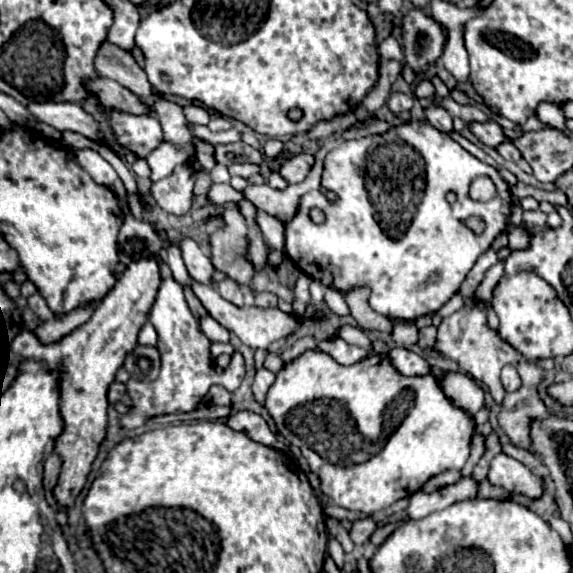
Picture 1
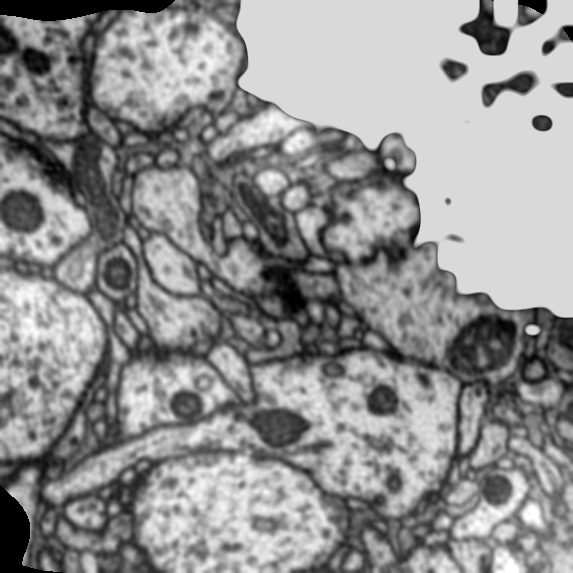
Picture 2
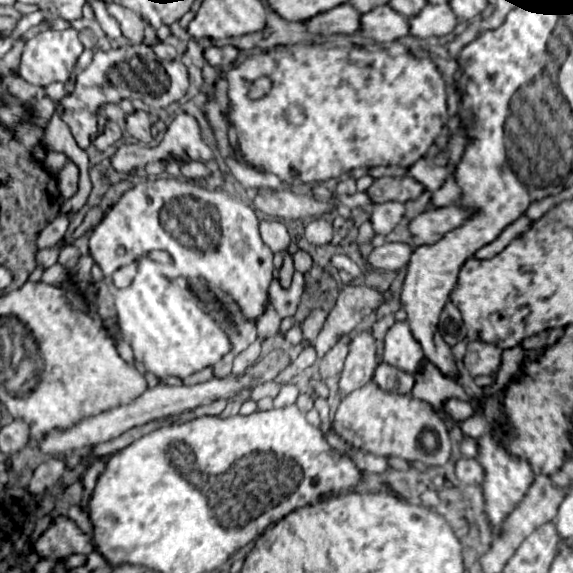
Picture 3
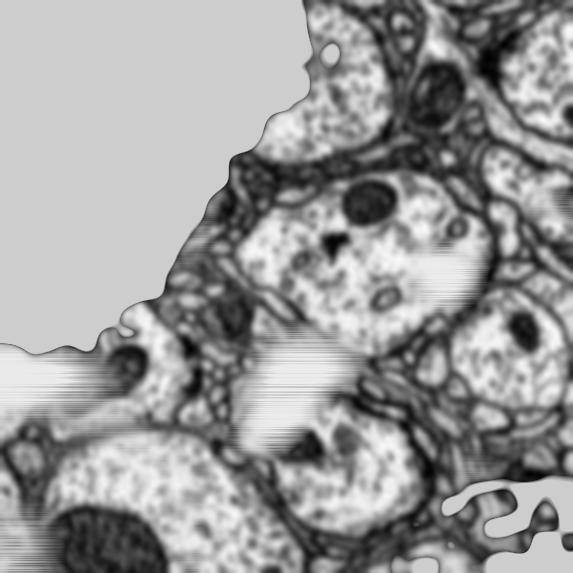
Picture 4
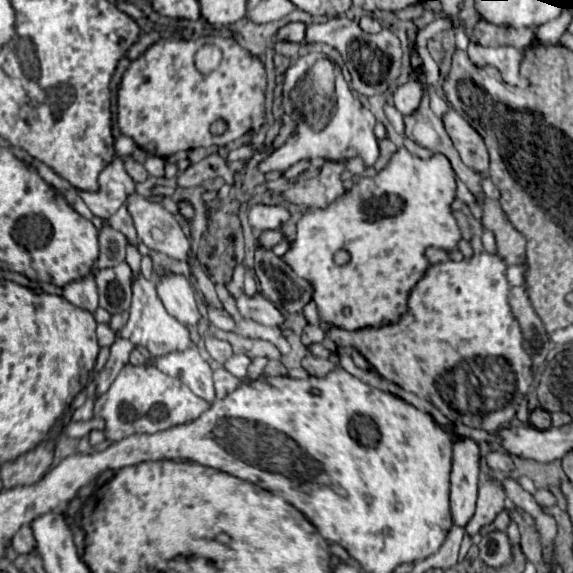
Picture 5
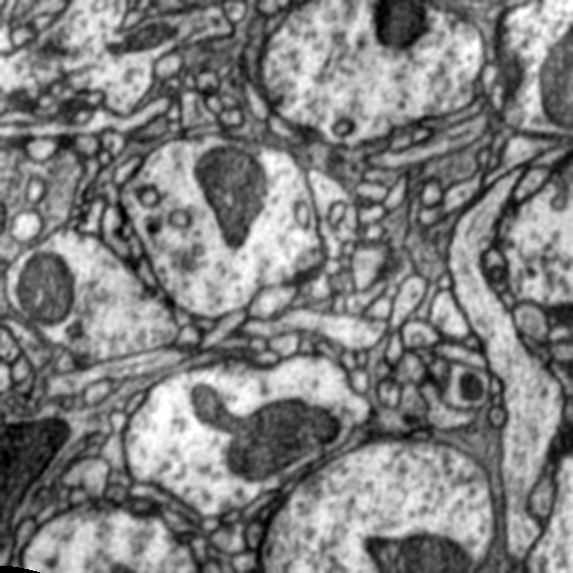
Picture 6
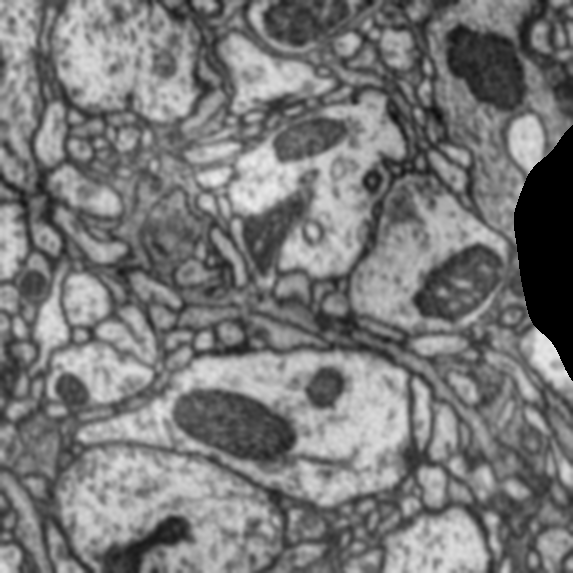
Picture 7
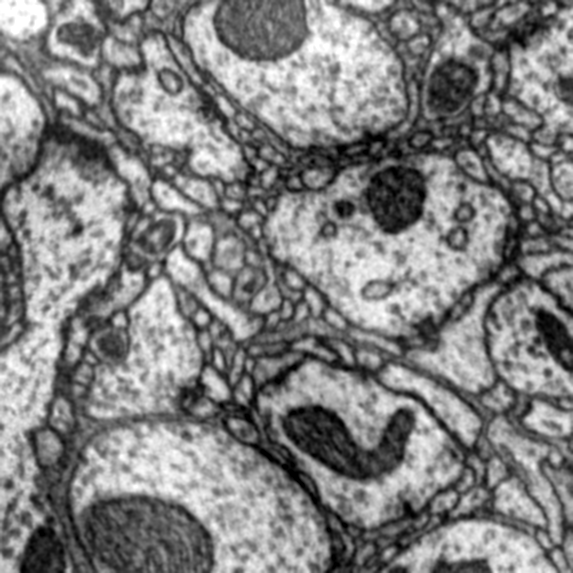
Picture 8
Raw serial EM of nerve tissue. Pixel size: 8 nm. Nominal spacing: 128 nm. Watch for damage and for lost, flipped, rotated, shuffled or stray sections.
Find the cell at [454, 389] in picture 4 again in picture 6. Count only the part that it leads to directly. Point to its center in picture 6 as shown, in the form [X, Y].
[94, 394]

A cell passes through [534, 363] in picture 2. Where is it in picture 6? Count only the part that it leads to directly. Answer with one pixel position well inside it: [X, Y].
[2, 345]

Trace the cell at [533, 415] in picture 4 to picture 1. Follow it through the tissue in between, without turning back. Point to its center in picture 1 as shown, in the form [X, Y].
[571, 365]

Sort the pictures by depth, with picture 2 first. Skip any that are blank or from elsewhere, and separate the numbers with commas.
2, 5, 7, 3, 6, 1, 8, 4

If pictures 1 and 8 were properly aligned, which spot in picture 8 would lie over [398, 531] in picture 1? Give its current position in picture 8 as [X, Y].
[409, 549]

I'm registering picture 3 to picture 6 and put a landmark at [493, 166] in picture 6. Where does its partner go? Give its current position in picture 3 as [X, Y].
[451, 223]

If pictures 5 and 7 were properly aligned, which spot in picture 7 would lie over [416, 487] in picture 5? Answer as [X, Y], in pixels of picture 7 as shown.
[372, 423]

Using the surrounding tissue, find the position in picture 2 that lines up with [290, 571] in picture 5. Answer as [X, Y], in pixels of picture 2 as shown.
[310, 539]

